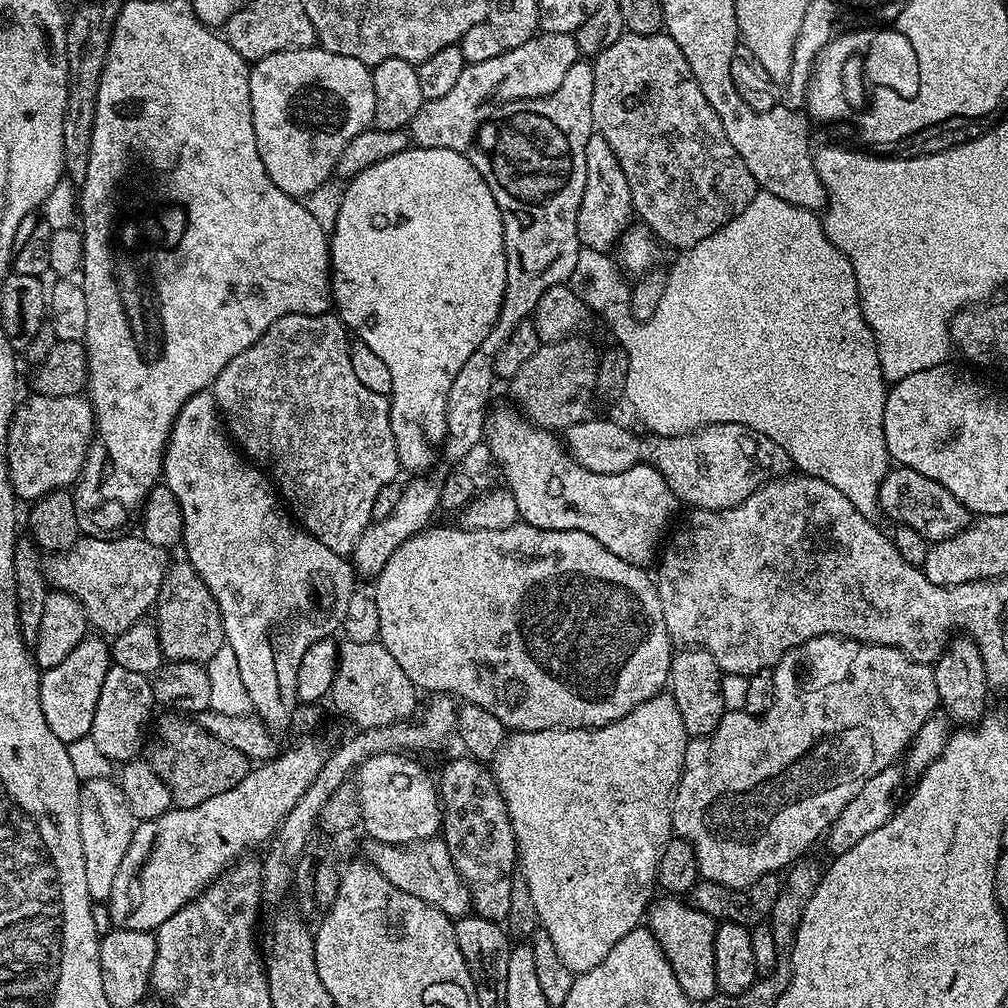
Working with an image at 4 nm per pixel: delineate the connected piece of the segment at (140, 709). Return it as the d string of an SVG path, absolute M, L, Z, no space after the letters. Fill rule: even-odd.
M117 666L109 667L106 682L102 682L102 694L98 694L98 706L94 710L91 736L95 745L112 762L137 759L145 747L146 737L150 732L152 708L154 709L152 680L147 675ZM140 747L142 747L141 752Z

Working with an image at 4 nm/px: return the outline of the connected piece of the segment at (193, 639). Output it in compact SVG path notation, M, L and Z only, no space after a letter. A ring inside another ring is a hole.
M187 562L169 563L168 573L164 576L154 605L155 616L154 625L165 661L204 664L214 658L214 654L218 654L220 647L226 643L218 604L214 602L206 582L202 582L194 566Z

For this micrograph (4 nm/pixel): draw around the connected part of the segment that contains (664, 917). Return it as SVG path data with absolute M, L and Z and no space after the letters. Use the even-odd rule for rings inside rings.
M664 894L653 899L647 913L646 926L654 934L658 946L666 954L670 966L674 970L674 978L678 978L678 986L693 1002L703 1002L717 995L714 978L714 938L717 921L711 916L694 910L683 899Z

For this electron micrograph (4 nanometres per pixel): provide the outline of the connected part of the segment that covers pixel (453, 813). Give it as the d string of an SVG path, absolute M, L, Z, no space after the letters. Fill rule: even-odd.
M471 758L452 760L438 776L442 805L442 839L454 858L454 866L466 884L475 915L507 921L510 914L510 886L518 872L516 839L510 826L506 802L491 771Z

